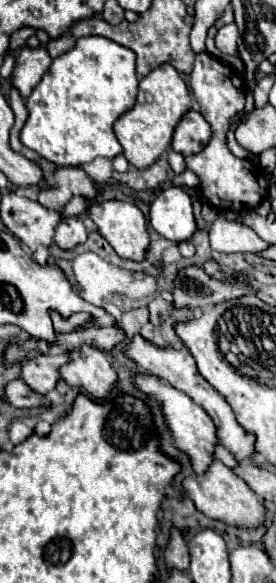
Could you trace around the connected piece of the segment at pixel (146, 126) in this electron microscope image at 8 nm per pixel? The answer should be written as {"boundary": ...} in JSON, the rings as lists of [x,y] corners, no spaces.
{"boundary":[[[171,64],[157,66],[155,70],[149,72],[149,76],[141,80],[135,106],[115,122],[117,140],[123,146],[125,150],[123,154],[131,166],[145,170],[151,164],[155,164],[163,152],[169,150],[175,126],[179,124],[183,114],[191,110],[191,100],[193,100],[193,94],[189,92],[189,86]]]}

